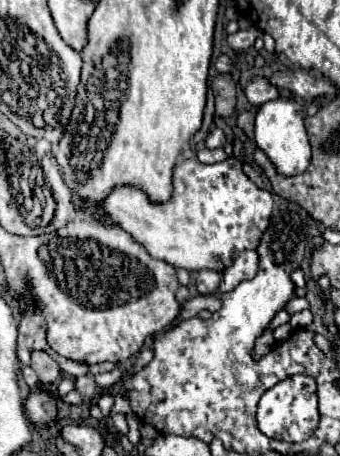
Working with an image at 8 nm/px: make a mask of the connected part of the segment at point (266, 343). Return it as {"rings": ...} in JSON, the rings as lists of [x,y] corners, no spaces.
{"rings":[[[268,328],[258,340],[256,340],[256,350],[254,350],[254,356],[264,356],[266,352],[269,352],[274,347],[275,339],[273,331]]]}

